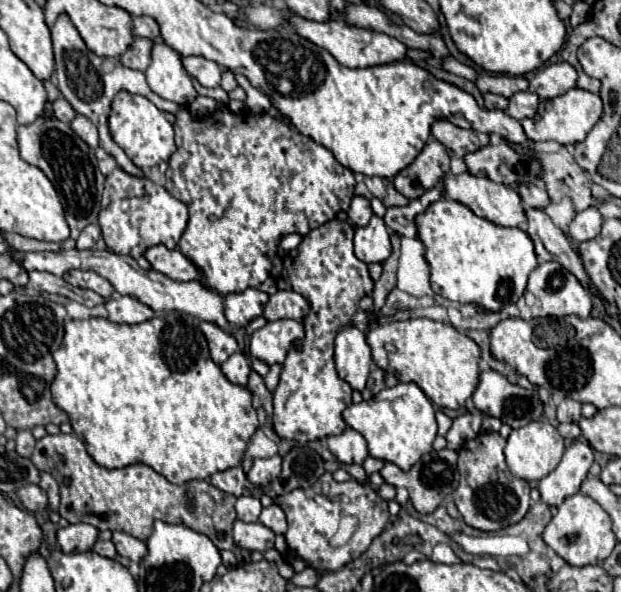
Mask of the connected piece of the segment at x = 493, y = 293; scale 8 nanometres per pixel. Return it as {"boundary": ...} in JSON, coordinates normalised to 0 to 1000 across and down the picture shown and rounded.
{"boundary":[[[728,336],[696,343],[686,360],[670,367],[670,380],[686,414],[692,481],[702,498],[728,512],[763,512],[789,529],[808,525],[812,515],[831,512],[844,498],[850,465],[866,448],[860,410],[847,390],[799,383]]]}

